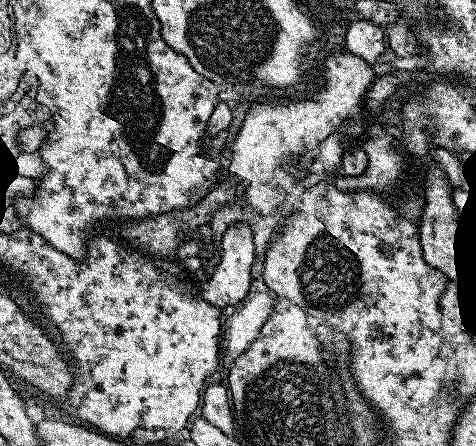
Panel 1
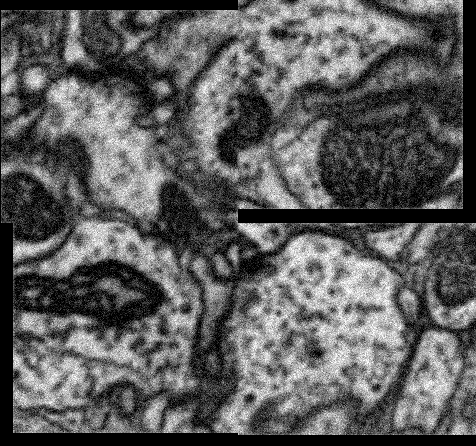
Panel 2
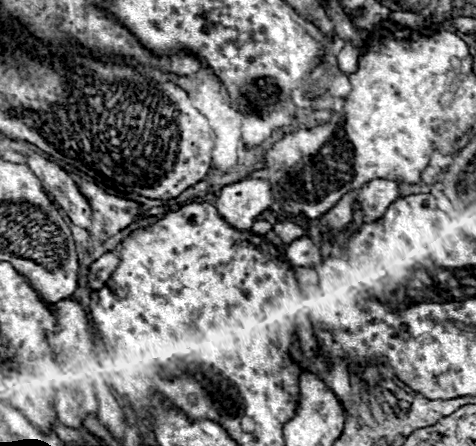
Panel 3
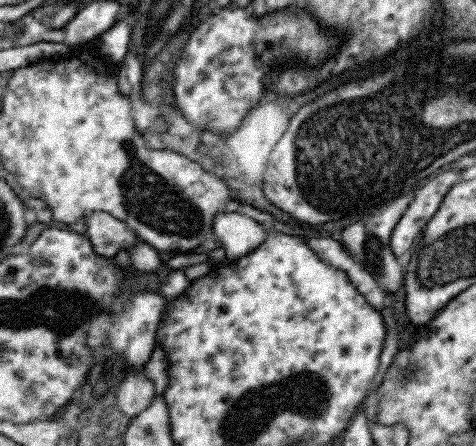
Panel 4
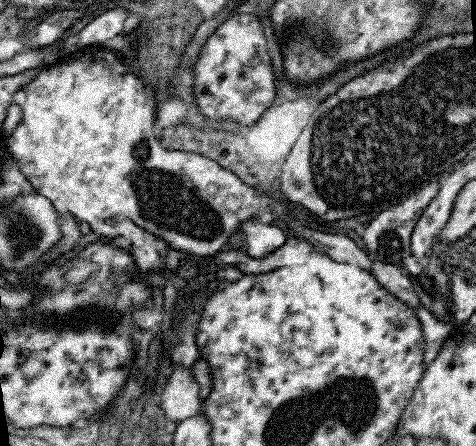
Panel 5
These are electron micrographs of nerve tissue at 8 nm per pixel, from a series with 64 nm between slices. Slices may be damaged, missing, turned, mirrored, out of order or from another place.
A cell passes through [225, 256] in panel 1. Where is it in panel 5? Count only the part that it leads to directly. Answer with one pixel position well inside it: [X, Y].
[260, 239]

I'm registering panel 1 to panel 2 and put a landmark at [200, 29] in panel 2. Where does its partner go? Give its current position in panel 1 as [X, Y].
[422, 204]

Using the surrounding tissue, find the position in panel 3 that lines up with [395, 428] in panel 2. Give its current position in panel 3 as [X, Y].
[92, 403]

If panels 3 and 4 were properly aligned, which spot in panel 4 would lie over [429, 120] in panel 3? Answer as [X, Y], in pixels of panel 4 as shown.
[46, 153]

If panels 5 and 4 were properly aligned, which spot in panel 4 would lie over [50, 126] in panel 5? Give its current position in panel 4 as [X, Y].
[34, 124]

